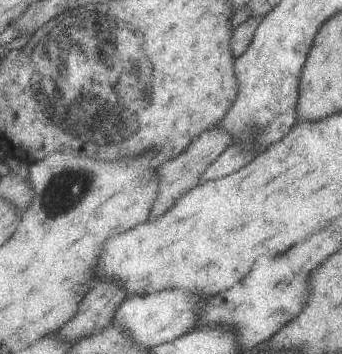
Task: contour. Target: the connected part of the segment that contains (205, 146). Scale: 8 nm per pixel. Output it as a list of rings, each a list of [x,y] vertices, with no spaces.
[[[214,125],[211,129],[203,132],[201,136],[196,137],[180,157],[172,159],[158,167],[157,177],[161,178],[161,185],[157,203],[154,205],[154,211],[151,213],[152,219],[158,219],[166,211],[172,210],[172,207],[175,207],[176,201],[187,190],[199,184],[199,178],[204,169],[207,169],[207,166],[230,145],[231,138],[228,136],[228,133],[221,131],[218,125]]]

